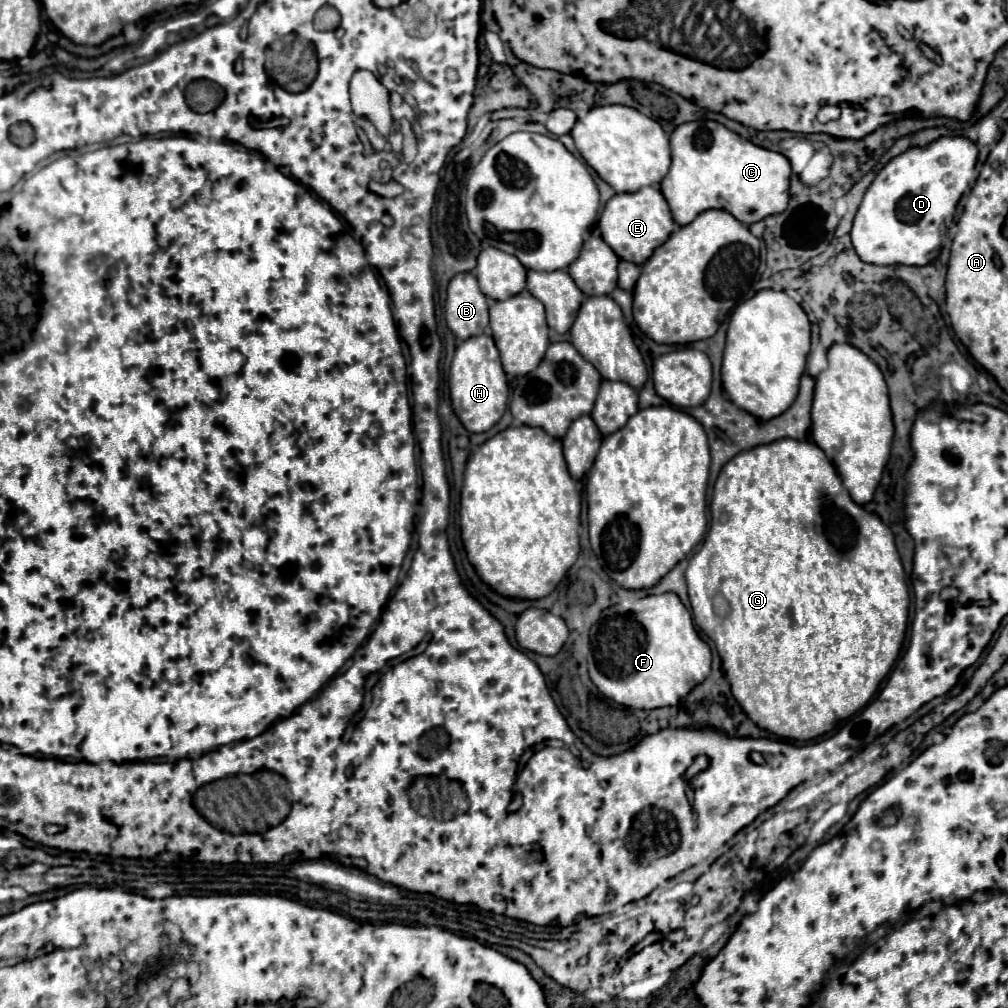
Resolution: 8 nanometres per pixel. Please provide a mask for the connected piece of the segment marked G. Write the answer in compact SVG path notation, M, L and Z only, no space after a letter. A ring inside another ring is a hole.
M778 439L776 443L758 445L754 449L740 451L734 459L730 459L714 483L710 515L712 515L710 531L698 553L694 553L692 559L689 559L686 569L686 584L689 600L692 603L694 623L703 634L708 635L716 643L718 655L722 657L726 679L732 685L732 695L736 697L736 701L742 705L746 715L758 727L784 739L796 739L796 741L816 739L824 735L826 731L830 731L838 721L844 721L852 717L856 711L864 709L876 696L880 683L888 677L898 659L904 633L906 633L906 623L908 623L910 595L908 595L908 587L904 581L904 569L902 569L902 561L894 545L892 531L882 523L878 515L860 511L860 505L850 499L848 491L842 487L842 481L836 469L826 459L824 451L816 447L814 441L796 441L796 439ZM828 505L836 505L844 511L852 511L852 519L860 523L856 543L846 551L840 551L832 543L828 543L828 537L824 535L824 509ZM872 563L878 563L880 567L876 569ZM864 627L866 631L870 631L870 637L866 639L860 637L860 631L864 631Z

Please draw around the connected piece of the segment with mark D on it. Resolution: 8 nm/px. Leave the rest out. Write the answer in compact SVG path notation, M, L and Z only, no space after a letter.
M940 137L926 147L910 147L890 159L868 187L854 217L852 245L860 259L874 265L926 265L942 247L942 233L956 203L970 187L978 147L966 137Z

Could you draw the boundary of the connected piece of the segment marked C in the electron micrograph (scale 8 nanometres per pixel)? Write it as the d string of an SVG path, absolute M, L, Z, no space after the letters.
M718 121L682 123L670 135L672 164L660 183L672 217L678 225L688 225L708 209L724 209L740 223L752 225L788 207L790 163L784 155L762 149L740 137Z

